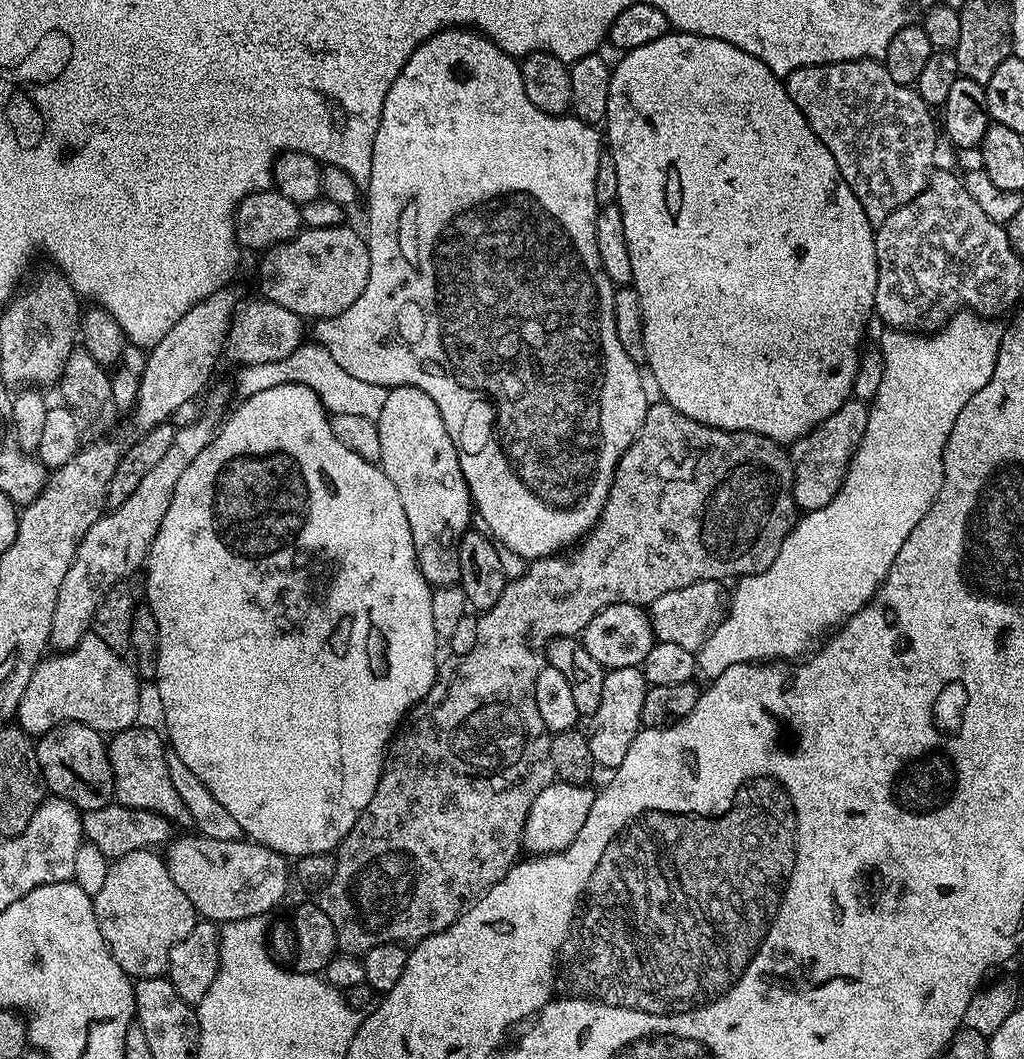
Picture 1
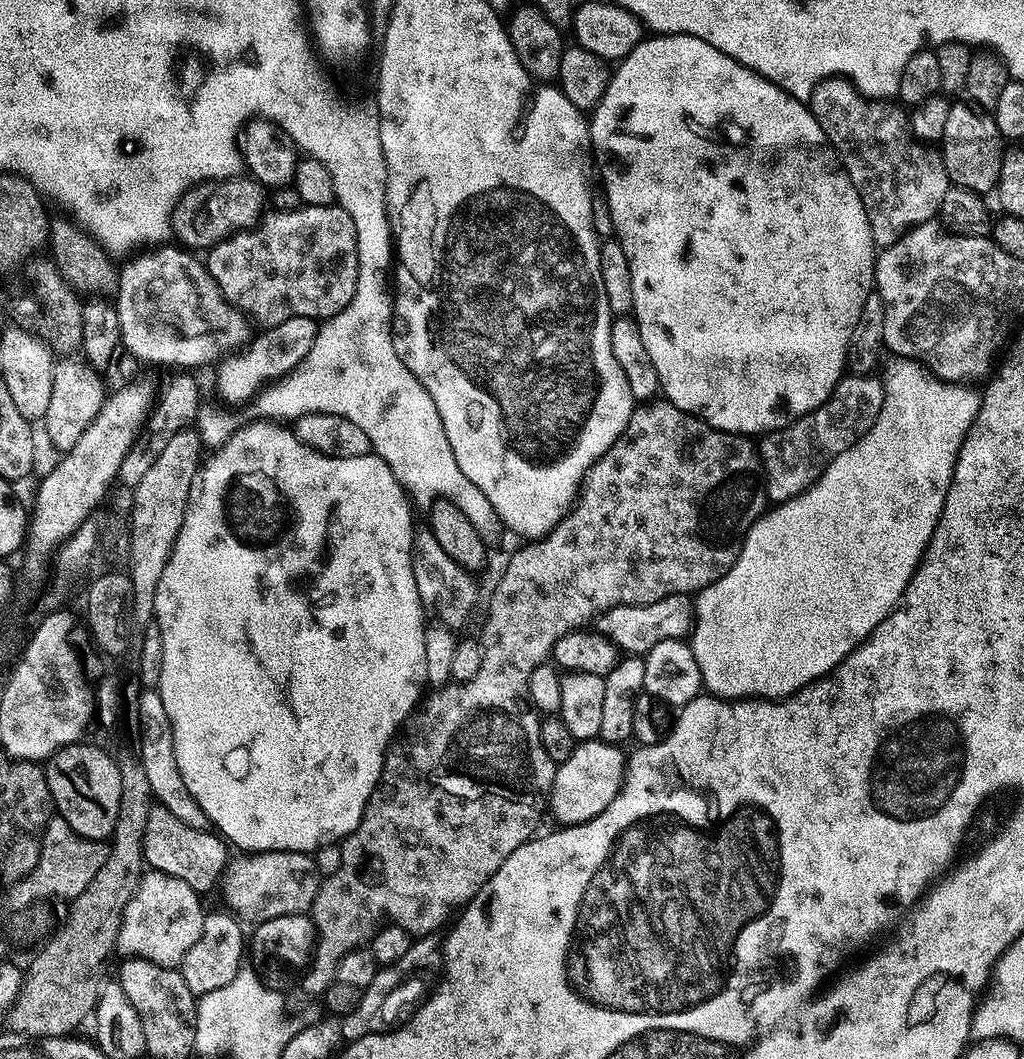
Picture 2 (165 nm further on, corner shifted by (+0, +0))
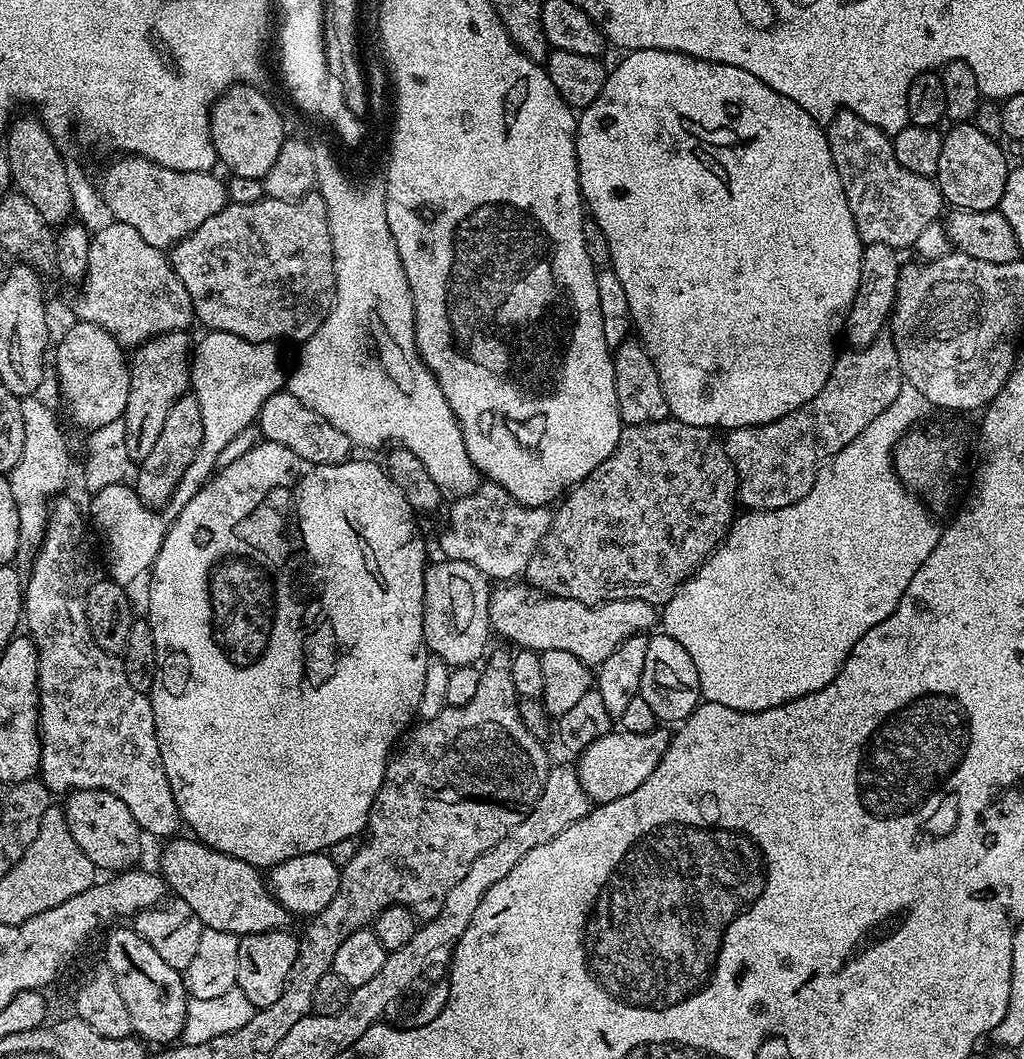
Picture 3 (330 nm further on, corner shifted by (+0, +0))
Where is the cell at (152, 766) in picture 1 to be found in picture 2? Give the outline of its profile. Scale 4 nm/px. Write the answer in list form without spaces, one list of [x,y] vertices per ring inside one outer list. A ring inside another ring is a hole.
[[[154,806],[146,818],[143,858],[151,871],[182,878],[182,882],[195,892],[207,894],[215,884],[217,887],[221,883],[230,859],[230,848],[215,831],[203,832],[186,826],[186,822],[182,822],[182,818],[174,818],[170,810]]]

